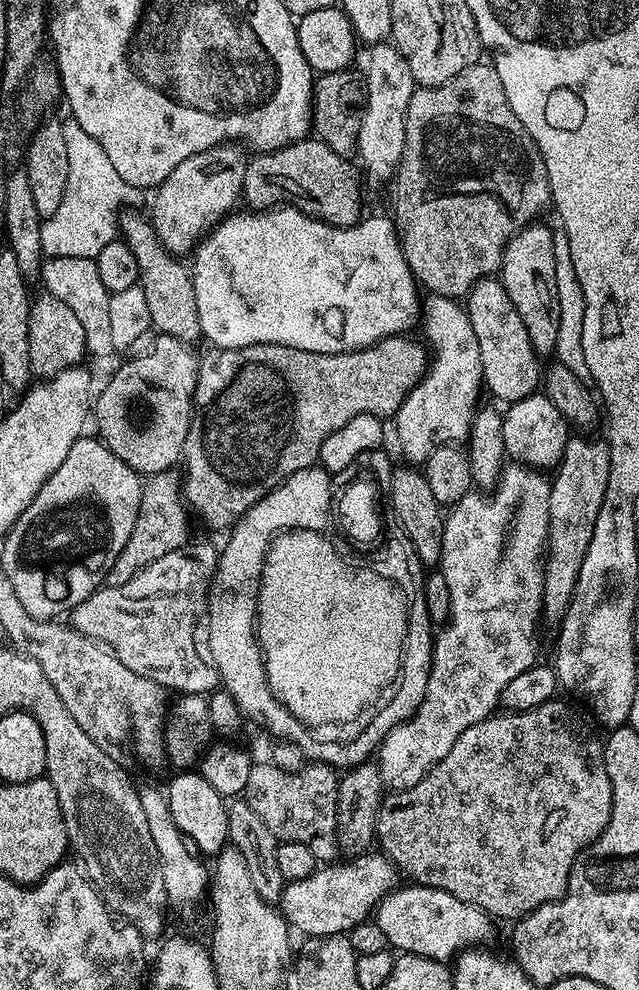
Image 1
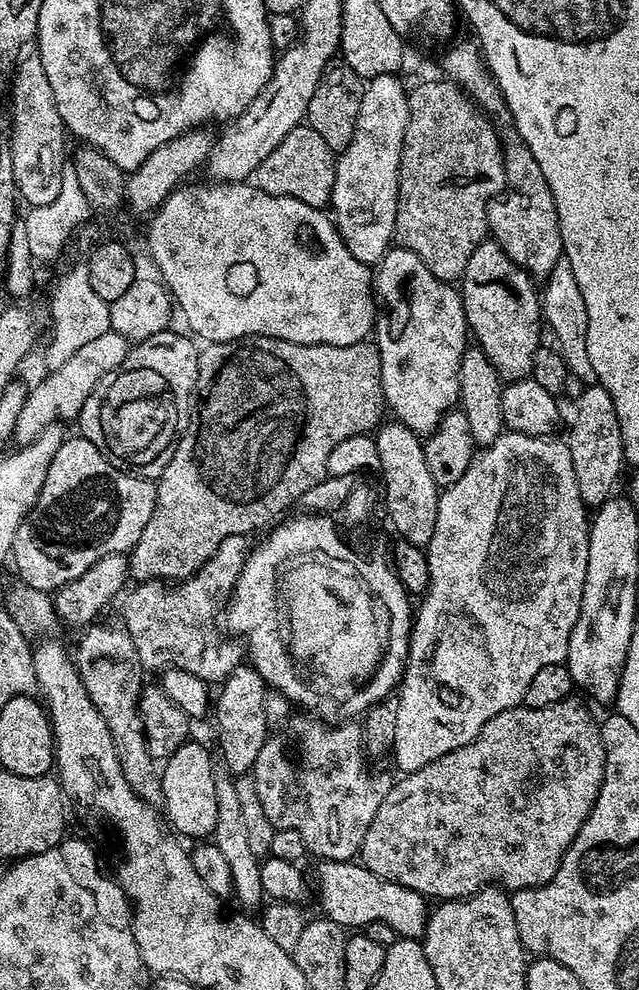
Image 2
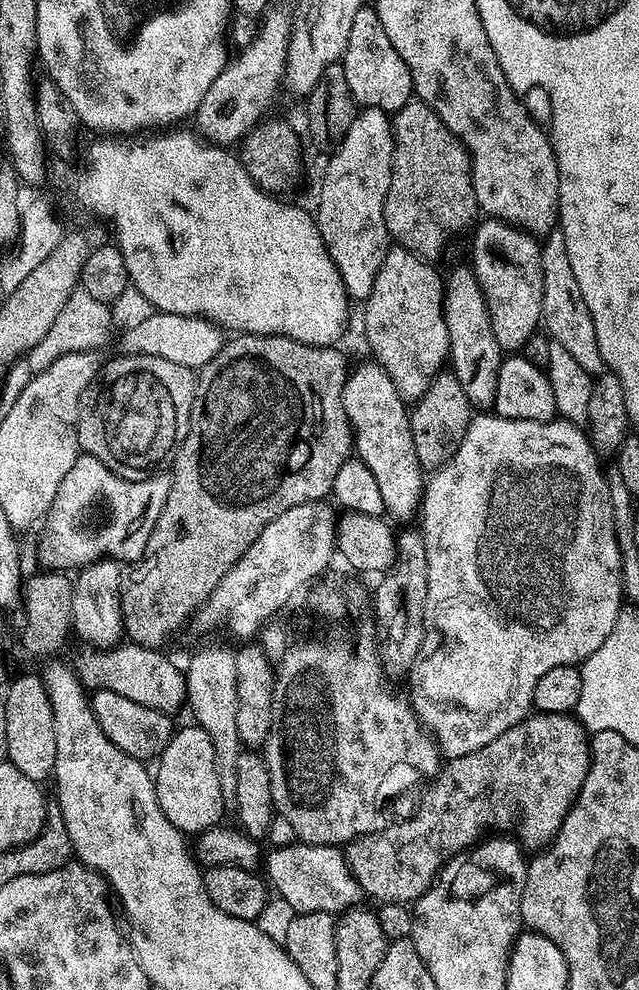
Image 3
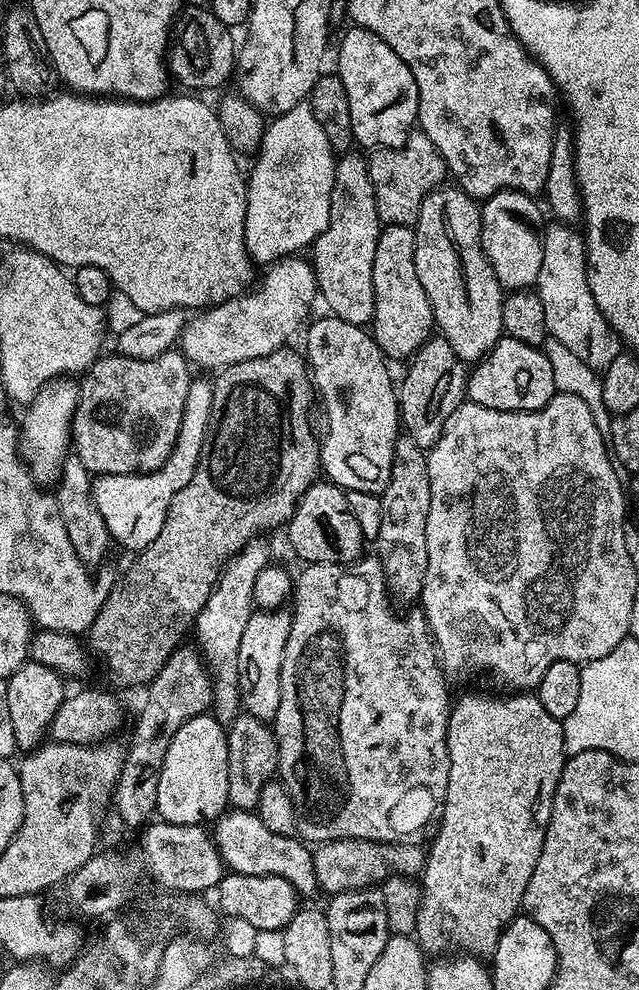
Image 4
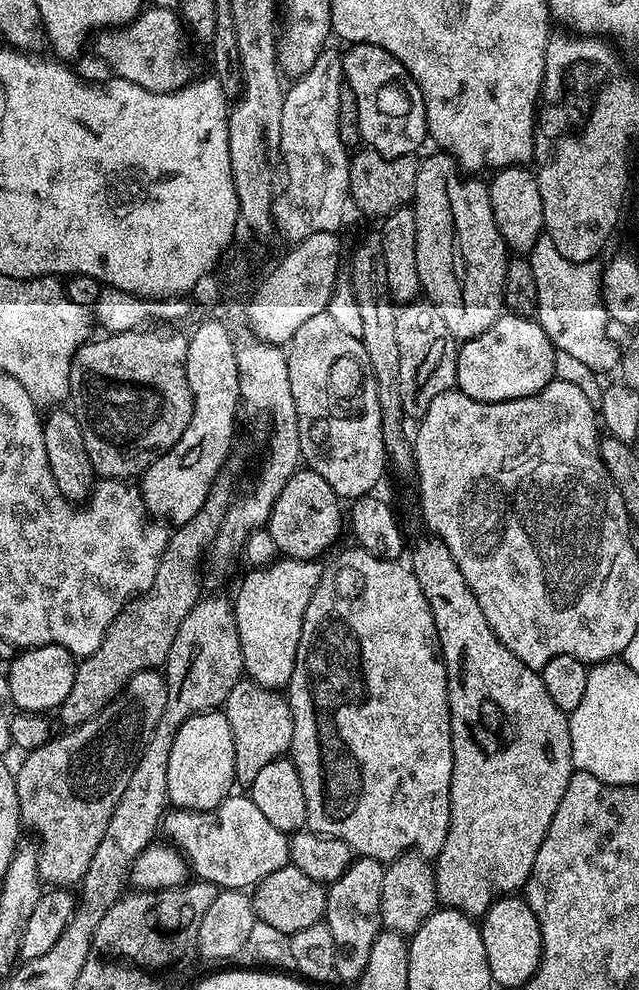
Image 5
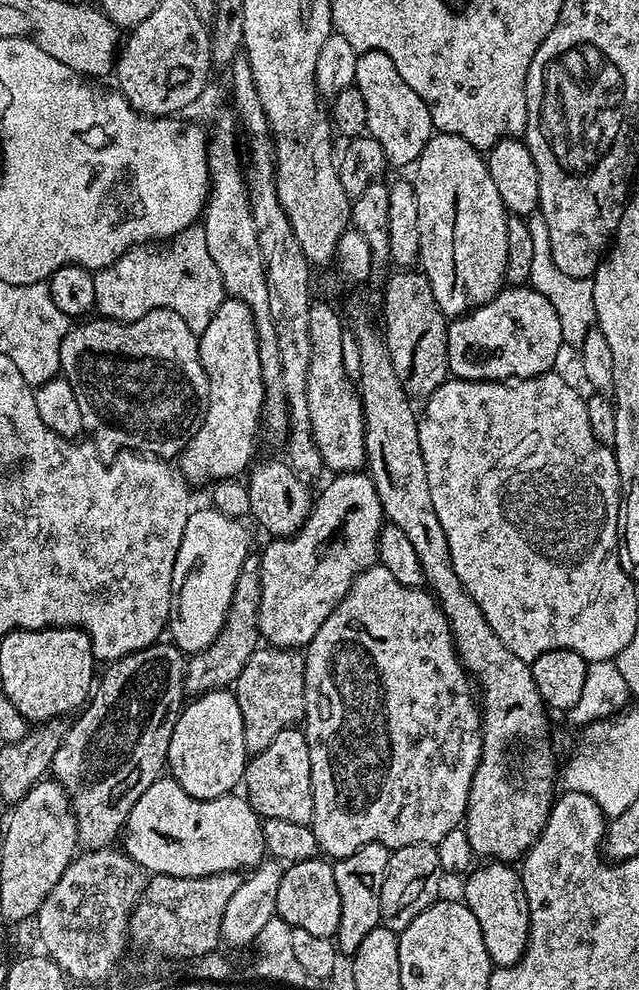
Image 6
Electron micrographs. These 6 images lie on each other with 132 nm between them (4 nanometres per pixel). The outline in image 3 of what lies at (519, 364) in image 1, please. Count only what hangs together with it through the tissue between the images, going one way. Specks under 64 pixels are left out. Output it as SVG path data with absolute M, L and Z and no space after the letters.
M495 218L482 220L475 225L476 233L472 236L470 267L486 298L494 338L498 338L500 349L512 354L523 349L524 343L542 324L542 244L537 237L515 224Z

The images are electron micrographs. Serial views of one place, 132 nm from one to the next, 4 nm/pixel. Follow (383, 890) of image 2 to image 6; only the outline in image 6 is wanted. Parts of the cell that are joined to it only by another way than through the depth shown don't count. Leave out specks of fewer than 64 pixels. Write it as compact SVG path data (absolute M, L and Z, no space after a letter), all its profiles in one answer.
M165 774L150 785L146 794L138 798L138 802L134 802L124 823L122 848L130 859L148 874L190 878L213 876L223 872L243 873L263 864L266 859L263 829L261 816L252 809L243 795L229 794L213 800L199 800L186 794L186 790L182 790L182 786L178 786L178 782L173 780L171 775Z

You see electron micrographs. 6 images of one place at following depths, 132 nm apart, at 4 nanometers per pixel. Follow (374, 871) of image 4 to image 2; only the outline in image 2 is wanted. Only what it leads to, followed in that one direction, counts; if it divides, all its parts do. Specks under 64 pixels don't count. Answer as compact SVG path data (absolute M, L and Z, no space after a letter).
M570 695L554 706L542 706L541 708L517 706L510 710L502 710L502 714L490 718L490 722L486 722L486 726L476 735L475 740L466 746L462 746L450 754L442 754L442 758L438 758L418 770L401 775L399 777L401 780L397 784L395 781L389 787L387 794L378 806L378 814L374 814L374 822L370 822L370 830L366 830L366 838L358 853L359 863L369 868L374 874L378 874L378 878L389 880L398 886L406 886L425 898L437 896L435 899L440 902L473 896L481 888L489 886L499 885L505 890L515 890L517 888L537 888L550 882L550 878L554 878L570 842L574 842L582 822L586 822L604 781L606 745L600 737L600 724L584 709L585 701L576 699L575 695Z

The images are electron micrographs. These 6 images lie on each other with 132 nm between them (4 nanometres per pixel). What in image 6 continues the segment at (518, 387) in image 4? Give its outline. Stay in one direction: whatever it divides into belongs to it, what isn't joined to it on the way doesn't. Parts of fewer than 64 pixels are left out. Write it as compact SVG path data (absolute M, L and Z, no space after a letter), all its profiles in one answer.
M505 286L499 294L482 306L455 317L448 325L448 370L458 380L525 380L542 376L557 367L560 348L565 347L562 325L550 298L531 286Z

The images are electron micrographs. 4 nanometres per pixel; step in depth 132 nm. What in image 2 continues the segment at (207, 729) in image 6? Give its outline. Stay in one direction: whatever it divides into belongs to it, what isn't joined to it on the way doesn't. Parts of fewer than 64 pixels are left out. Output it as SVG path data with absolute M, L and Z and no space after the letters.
M185 742L182 746L178 746L178 750L174 750L172 757L163 761L160 774L164 795L162 812L167 823L181 837L208 838L214 830L214 822L218 822L218 798L214 798L216 772L214 767L212 768L211 754L202 745L192 743Z

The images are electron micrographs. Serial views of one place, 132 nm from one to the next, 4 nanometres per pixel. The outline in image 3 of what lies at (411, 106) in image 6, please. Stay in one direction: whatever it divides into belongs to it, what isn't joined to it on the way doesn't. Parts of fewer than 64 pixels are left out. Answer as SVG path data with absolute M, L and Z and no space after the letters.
M365 6L358 10L350 29L350 42L346 42L342 63L344 77L357 105L394 114L399 108L406 106L408 100L413 99L414 89L410 70L406 62L402 62L398 50L394 50L394 42L390 42L375 7Z

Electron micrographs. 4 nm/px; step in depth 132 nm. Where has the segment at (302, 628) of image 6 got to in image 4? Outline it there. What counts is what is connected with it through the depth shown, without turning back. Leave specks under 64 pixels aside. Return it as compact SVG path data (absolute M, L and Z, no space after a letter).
M279 607L275 611L253 611L238 646L238 686L243 711L265 722L275 721L278 714L278 701L282 698L282 654L286 654L286 638L290 638L291 625L292 614L287 607Z

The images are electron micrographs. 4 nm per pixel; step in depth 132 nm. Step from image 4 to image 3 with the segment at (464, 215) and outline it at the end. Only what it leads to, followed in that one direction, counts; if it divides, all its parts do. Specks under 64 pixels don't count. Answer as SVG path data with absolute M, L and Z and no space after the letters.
M468 266L454 269L446 276L443 285L446 334L450 334L450 371L456 375L458 382L462 382L462 390L466 390L466 398L472 403L473 409L491 409L496 393L502 349L498 346L498 338L494 338L494 326L490 326L486 298L478 286L478 278Z

